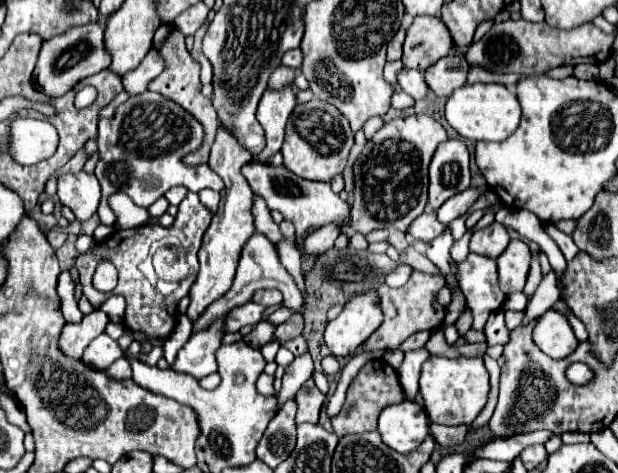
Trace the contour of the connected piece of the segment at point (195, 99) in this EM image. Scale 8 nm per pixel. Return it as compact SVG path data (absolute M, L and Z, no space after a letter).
M173 28L173 30L169 32L169 36L167 36L165 42L163 42L163 46L159 48L159 54L161 54L163 62L165 62L165 70L149 84L149 90L151 90L151 92L159 92L159 94L163 94L165 98L177 102L177 104L183 106L187 112L195 114L197 120L203 124L203 128L205 128L205 144L203 144L203 148L201 148L199 152L193 152L193 154L185 156L185 162L187 162L187 164L197 164L197 162L203 164L203 162L207 162L207 152L209 152L209 148L211 148L211 144L213 144L213 140L215 140L215 132L217 132L219 122L217 122L215 108L213 108L211 100L201 94L201 82L199 82L199 70L201 70L201 68L199 68L199 64L191 58L191 54L187 52L187 48L185 48L185 36L183 36L177 28Z

